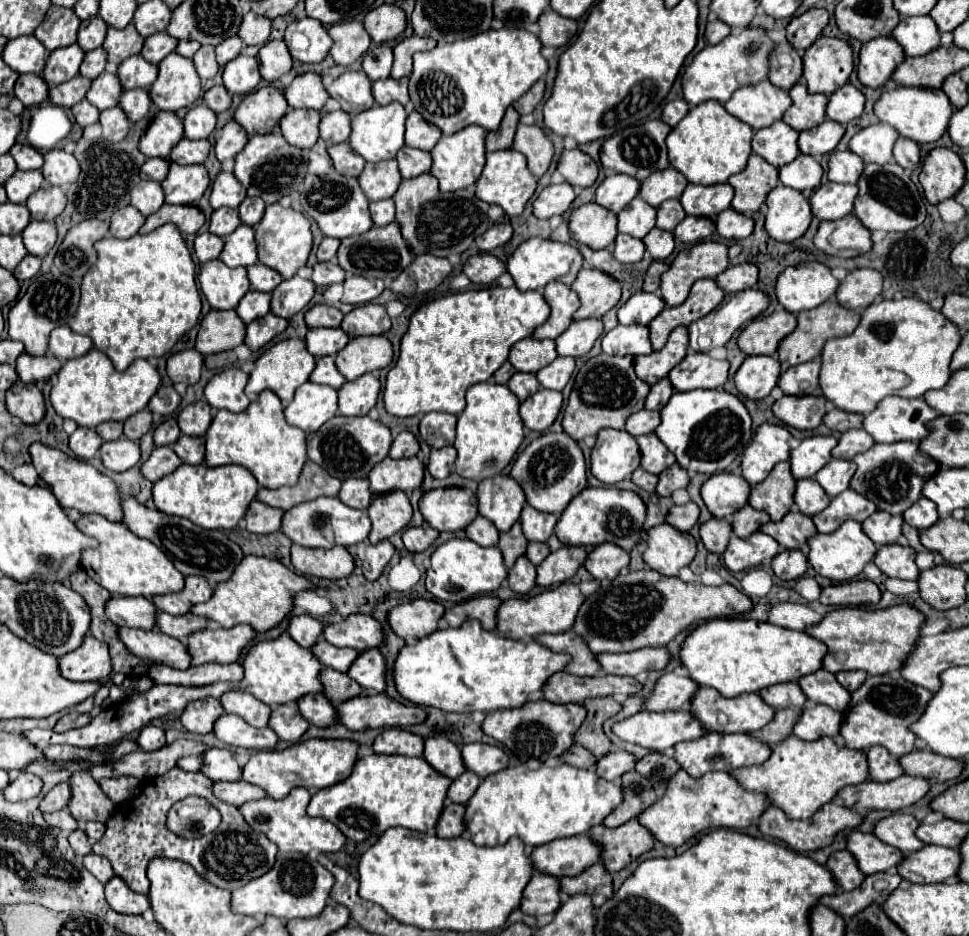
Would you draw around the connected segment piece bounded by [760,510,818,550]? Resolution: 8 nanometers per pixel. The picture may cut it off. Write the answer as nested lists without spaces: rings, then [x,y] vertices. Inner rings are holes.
[[[798,510],[786,514],[780,522],[764,524],[760,530],[776,538],[782,548],[798,548],[798,550],[804,550],[808,544],[808,538],[818,534],[812,518]]]

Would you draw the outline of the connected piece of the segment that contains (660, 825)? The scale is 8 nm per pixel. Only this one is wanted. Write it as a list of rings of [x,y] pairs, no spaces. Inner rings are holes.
[[[678,770],[674,778],[670,778],[666,794],[658,798],[648,810],[638,814],[638,822],[660,842],[666,846],[680,846],[698,832],[710,828],[746,828],[766,810],[768,800],[764,794],[746,792],[740,784],[728,776],[726,772],[710,772],[702,778],[692,778],[686,770]]]

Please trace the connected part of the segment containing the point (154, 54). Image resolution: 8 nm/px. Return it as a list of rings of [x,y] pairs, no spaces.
[[[160,32],[160,34],[152,34],[150,38],[146,38],[144,42],[144,48],[142,48],[142,56],[152,62],[152,64],[158,64],[162,62],[170,52],[176,50],[176,44],[178,40],[166,32]]]

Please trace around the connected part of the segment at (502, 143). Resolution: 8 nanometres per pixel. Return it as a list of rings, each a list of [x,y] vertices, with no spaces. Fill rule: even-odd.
[[[510,106],[506,110],[506,114],[504,114],[504,120],[502,120],[500,128],[496,132],[488,132],[488,136],[486,136],[486,150],[494,152],[494,150],[510,148],[512,142],[514,142],[518,120],[520,120],[520,114]]]

